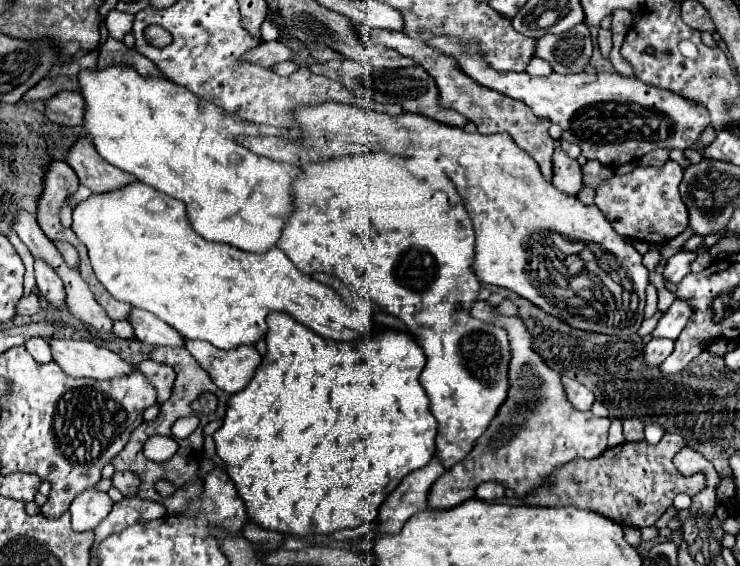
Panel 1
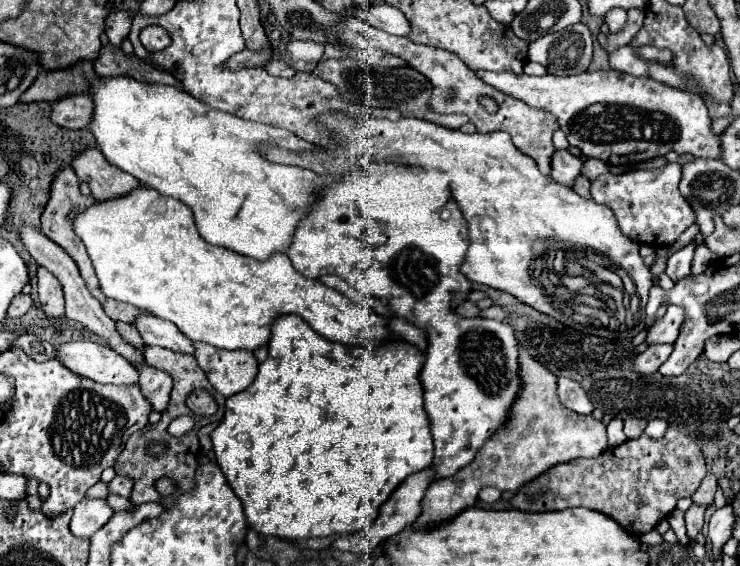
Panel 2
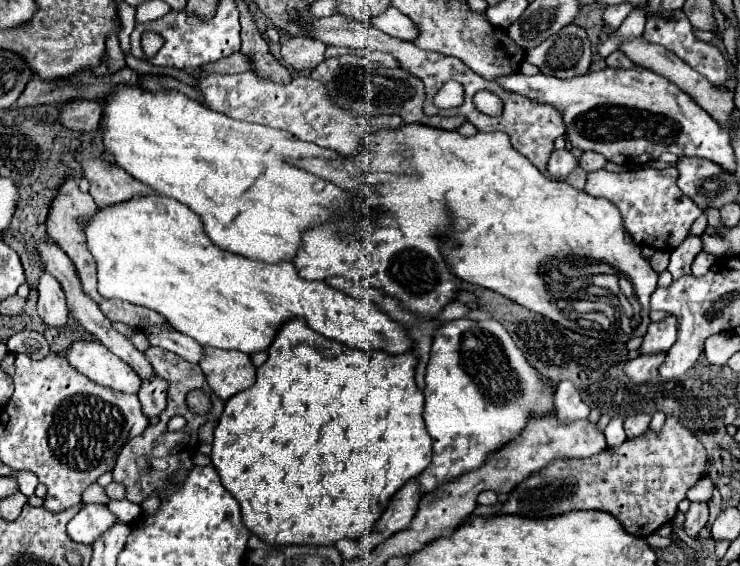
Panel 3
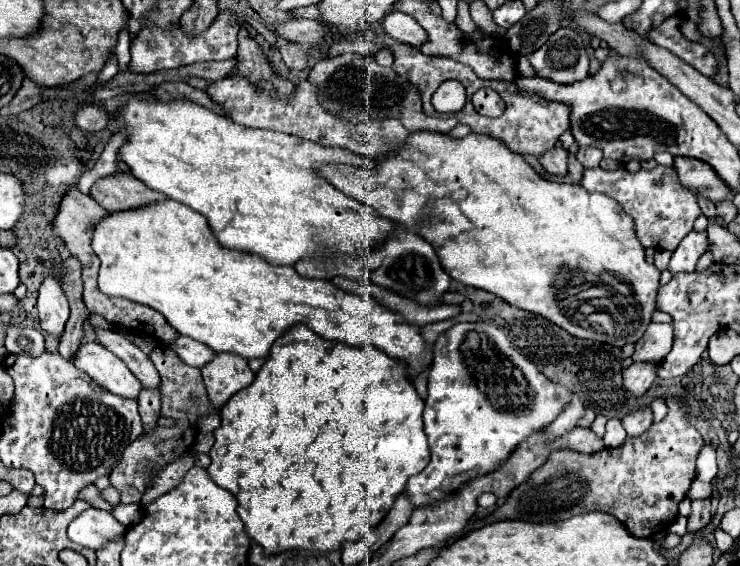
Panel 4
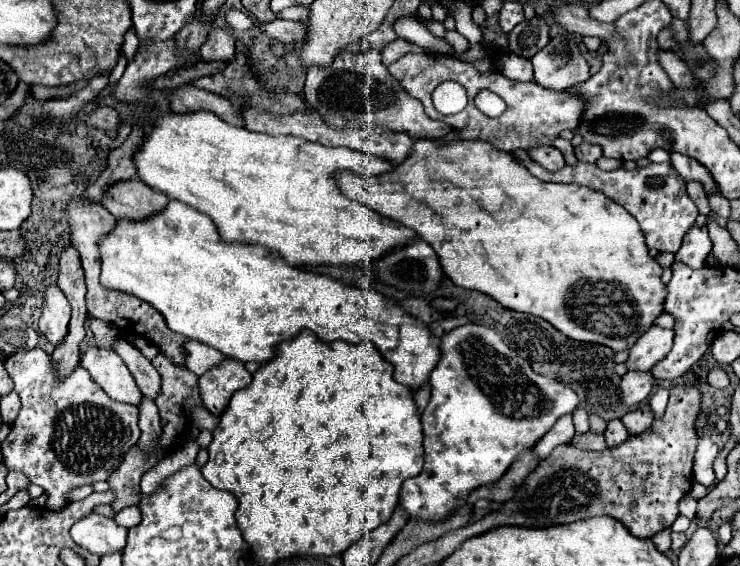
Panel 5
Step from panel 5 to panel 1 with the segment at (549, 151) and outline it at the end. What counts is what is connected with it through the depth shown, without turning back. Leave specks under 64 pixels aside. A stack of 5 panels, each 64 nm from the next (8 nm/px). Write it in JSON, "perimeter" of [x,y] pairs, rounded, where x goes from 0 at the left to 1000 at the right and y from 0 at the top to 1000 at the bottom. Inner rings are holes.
{"perimeter":[[[749,249],[750,265],[746,276],[746,290],[749,290],[749,314],[746,325],[751,332],[757,332],[759,339],[768,339],[773,346],[781,343],[781,336],[786,332],[786,300],[781,283],[770,279],[759,261],[757,251]]]}

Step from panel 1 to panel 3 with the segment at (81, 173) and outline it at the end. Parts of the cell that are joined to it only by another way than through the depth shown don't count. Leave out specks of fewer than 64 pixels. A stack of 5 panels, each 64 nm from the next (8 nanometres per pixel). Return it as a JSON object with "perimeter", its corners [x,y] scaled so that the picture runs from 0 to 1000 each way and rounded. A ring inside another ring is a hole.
{"perimeter":[[[135,279],[119,283],[119,290],[114,290],[111,307],[122,318],[122,343],[132,367],[146,367],[186,346],[211,343],[205,332],[200,332],[189,318],[181,318],[165,297],[146,293]]]}

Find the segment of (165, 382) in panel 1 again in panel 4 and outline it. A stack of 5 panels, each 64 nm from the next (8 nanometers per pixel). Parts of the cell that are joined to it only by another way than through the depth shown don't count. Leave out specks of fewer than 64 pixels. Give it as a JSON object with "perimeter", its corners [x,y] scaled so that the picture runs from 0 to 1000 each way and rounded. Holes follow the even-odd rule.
{"perimeter":[[[192,689],[186,700],[186,728],[195,749],[195,763],[205,763],[214,753],[216,739],[216,689]]]}

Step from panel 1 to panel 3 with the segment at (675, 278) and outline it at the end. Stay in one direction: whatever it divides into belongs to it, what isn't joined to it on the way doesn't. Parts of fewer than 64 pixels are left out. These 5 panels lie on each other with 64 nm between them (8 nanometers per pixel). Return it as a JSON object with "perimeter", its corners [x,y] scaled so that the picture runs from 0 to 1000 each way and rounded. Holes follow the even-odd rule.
{"perimeter":[[[930,417],[916,438],[911,438],[908,452],[905,452],[905,466],[903,466],[903,481],[908,484],[908,491],[932,484],[932,470],[946,445],[949,445],[946,417]]]}

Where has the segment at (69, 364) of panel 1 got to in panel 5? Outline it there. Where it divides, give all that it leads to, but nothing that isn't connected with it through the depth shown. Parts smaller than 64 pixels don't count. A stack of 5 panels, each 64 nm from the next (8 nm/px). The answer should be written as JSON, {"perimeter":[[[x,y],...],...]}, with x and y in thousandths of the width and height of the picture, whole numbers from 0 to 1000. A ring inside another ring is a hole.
{"perimeter":[[[130,611],[119,615],[108,636],[108,647],[122,657],[130,678],[138,682],[138,689],[157,710],[189,717],[192,696],[165,640],[165,633],[151,618],[135,618]]]}

